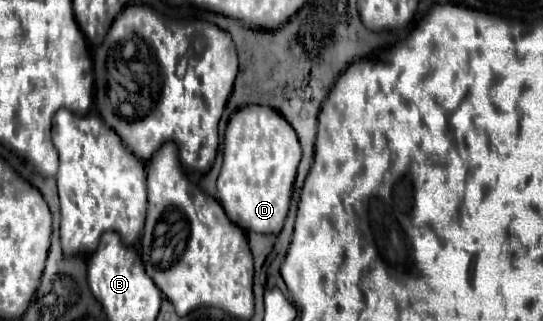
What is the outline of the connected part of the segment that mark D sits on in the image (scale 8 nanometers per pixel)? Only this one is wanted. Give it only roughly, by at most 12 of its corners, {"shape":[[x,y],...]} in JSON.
{"shape":[[273,108],[237,110],[217,198],[231,222],[279,234],[301,160]]}

